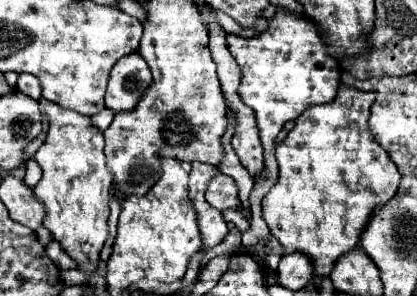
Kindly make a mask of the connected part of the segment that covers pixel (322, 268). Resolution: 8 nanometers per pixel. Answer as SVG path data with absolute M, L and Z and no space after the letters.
M339 84L335 100L307 108L303 116L295 120L287 138L277 146L275 158L279 164L279 178L263 198L263 218L283 244L285 254L303 252L315 260L315 276L329 276L333 262L359 244L359 232L363 232L373 208L385 204L385 200L389 200L399 188L401 176L397 166L389 160L389 154L373 142L367 126L373 100L375 92L363 92L355 86Z

